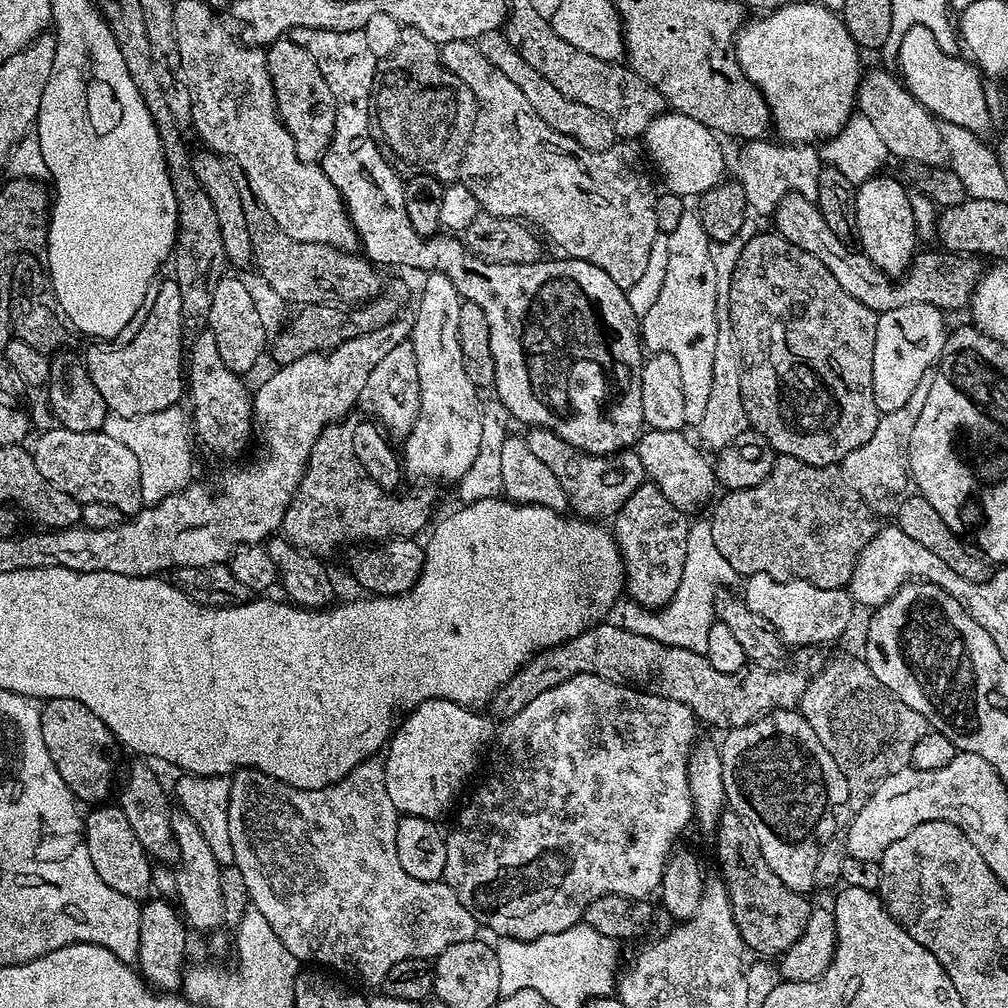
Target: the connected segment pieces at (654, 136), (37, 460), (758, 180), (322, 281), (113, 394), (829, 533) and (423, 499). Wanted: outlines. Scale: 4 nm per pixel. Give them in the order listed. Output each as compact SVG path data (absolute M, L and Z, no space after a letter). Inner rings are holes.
M665 111L656 116L642 137L664 182L663 187L685 198L696 198L725 177L726 162L721 139L711 128L680 112Z
M52 426L36 441L30 444L32 461L38 466L38 474L46 478L60 492L70 498L89 502L106 502L106 506L114 506L125 517L131 518L142 507L142 486L138 458L122 442L110 438L103 430L99 432L75 432L59 426Z
M768 138L747 141L740 152L740 161L736 168L740 171L738 182L746 194L746 202L753 213L771 217L776 207L791 192L797 192L809 198L815 197L818 190L818 178L822 161L811 144L793 143L789 146L784 142L771 144Z
M237 179L238 199L246 216L246 230L250 230L250 246L254 268L276 296L289 300L295 306L323 304L325 306L355 306L380 294L380 276L375 267L363 255L342 252L325 244L298 242L290 238L270 218L270 210L258 202L248 188L248 181ZM357 255L357 256L356 256ZM376 271L376 272L375 272Z
M161 279L155 285L154 291L150 296L150 303L139 321L140 329L129 338L125 344L120 344L117 348L108 348L112 346L100 346L104 348L92 348L86 355L88 373L98 386L98 394L106 402L109 413L113 416L141 416L142 414L154 414L158 410L175 408L181 403L182 397L186 392L186 380L182 375L182 369L185 367L186 336L184 340L184 315L182 314L182 294L178 290L175 279Z
M777 455L770 474L766 474L758 486L734 488L723 495L720 501L715 501L716 509L710 515L714 546L718 546L722 558L726 558L733 570L744 578L770 574L775 580L805 580L826 590L847 589L857 558L866 542L870 542L878 531L878 520L872 509L866 506L858 490L846 482L843 471L836 466L810 466L798 462L798 458Z
M352 414L322 429L309 452L304 473L284 515L282 532L286 539L297 548L321 558L343 544L352 546L357 542L383 542L389 538L416 538L424 527L429 527L428 515L436 500L435 494L428 489L431 487L417 487L420 489L416 496L412 492L400 493L402 464L397 449L395 452L391 448L389 437L371 419L363 419L359 420L356 414Z

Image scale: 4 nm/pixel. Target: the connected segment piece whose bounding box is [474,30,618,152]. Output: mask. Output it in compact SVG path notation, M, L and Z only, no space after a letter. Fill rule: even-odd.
M503 31L482 34L474 43L488 61L498 66L498 70L502 70L502 74L506 74L506 78L510 78L510 82L514 82L514 86L518 86L522 94L526 94L526 102L534 106L538 118L542 118L546 126L558 130L558 134L574 138L574 142L586 146L586 150L601 152L617 143L616 128L610 122L610 118L606 118L606 114L598 114L598 110L590 106L582 106L582 102L574 102L574 98L566 98L566 94L561 94L555 86L550 86L550 82L546 82L546 78L542 78L542 74L538 74L534 66L526 66L522 54L518 54L518 50L510 46Z

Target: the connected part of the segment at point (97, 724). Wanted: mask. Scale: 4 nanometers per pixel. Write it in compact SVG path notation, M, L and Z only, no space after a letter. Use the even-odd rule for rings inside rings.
M54 698L43 701L40 713L42 742L46 742L46 750L50 754L50 762L62 774L62 782L77 801L96 806L109 799L108 791L112 788L112 771L116 768L116 760L112 757L114 737L112 731L94 714L94 710L86 710L82 702L74 702L74 698Z

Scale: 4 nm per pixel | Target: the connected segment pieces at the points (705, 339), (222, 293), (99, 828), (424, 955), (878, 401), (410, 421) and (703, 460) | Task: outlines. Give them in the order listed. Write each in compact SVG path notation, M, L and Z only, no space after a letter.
M685 210L678 227L667 235L669 258L666 276L654 306L640 320L640 335L645 349L653 353L665 352L674 358L674 362L678 362L678 370L682 374L682 394L686 402L686 421L696 426L706 410L706 398L710 396L718 332L716 271L712 261L714 252L706 230L702 230L699 211Z
M225 274L214 286L214 294L210 302L210 310L206 317L207 331L214 334L214 342L218 348L218 358L232 372L245 374L256 364L260 351L265 351L266 336L264 340L264 320L256 309L256 300L252 292L232 274Z
M104 802L93 807L88 817L83 817L84 841L90 862L94 870L98 870L98 878L110 886L112 892L117 892L130 899L139 901L150 892L150 874L153 861L148 852L138 842L130 822L122 814L122 810L112 802Z
M369 758L361 762L358 766L354 766L354 770L350 770L350 774L346 774L346 778L342 778L338 782L334 782L325 788L315 788L314 790L306 790L305 788L295 788L281 780L270 778L264 772L260 772L257 768L237 768L231 773L229 782L229 810L228 810L228 828L230 834L230 846L233 848L232 864L234 868L240 871L240 880L244 883L244 888L248 891L251 907L258 910L258 914L262 914L262 918L266 918L266 922L270 922L270 930L274 930L274 934L278 934L278 938L282 942L282 946L286 946L286 950L290 950L293 960L303 962L309 960L309 965L319 966L321 969L333 968L333 973L345 972L348 976L353 976L356 980L361 980L364 984L379 985L383 980L386 970L390 970L390 966L394 966L394 962L402 962L403 960L428 960L439 956L442 950L446 950L446 946L454 946L454 942L470 942L477 939L478 925L474 914L470 914L470 910L466 910L466 906L462 906L462 902L458 898L458 894L454 894L454 890L448 884L435 880L434 882L422 882L418 878L410 878L410 874L406 874L406 870L402 870L402 866L398 862L398 850L396 849L396 822L398 813L394 802L390 802L390 794L386 794L386 774L384 773L384 761L380 758Z
M922 302L906 303L877 315L872 375L875 405L882 414L904 408L918 383L939 363L948 333L944 316L943 309Z
M400 343L388 354L383 355L382 360L370 370L370 378L366 378L366 386L362 386L362 394L359 403L369 417L393 441L402 442L414 430L414 422L418 418L418 406L420 405L420 391L418 390L418 366L414 358L414 350L411 343Z
M645 429L637 440L634 450L642 461L645 477L656 484L678 510L686 514L700 509L717 489L715 467L694 442L684 436L683 431Z

